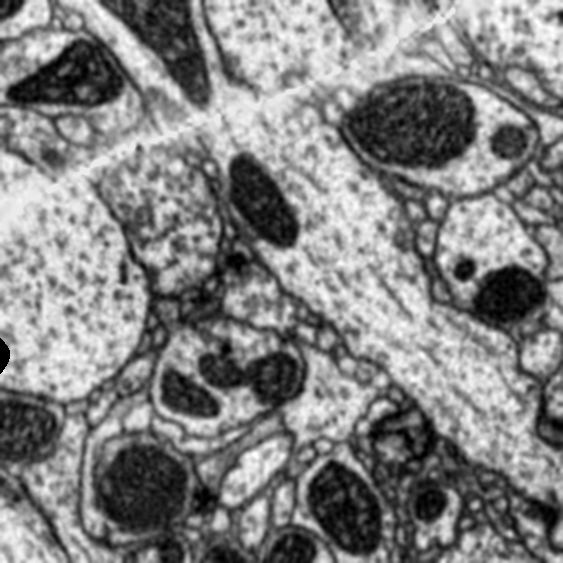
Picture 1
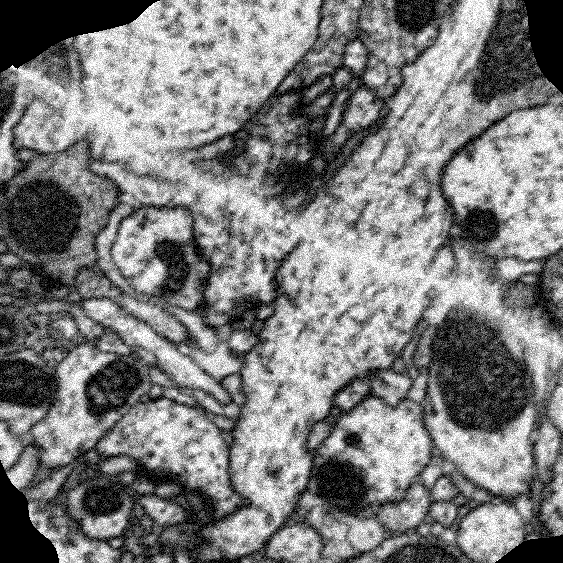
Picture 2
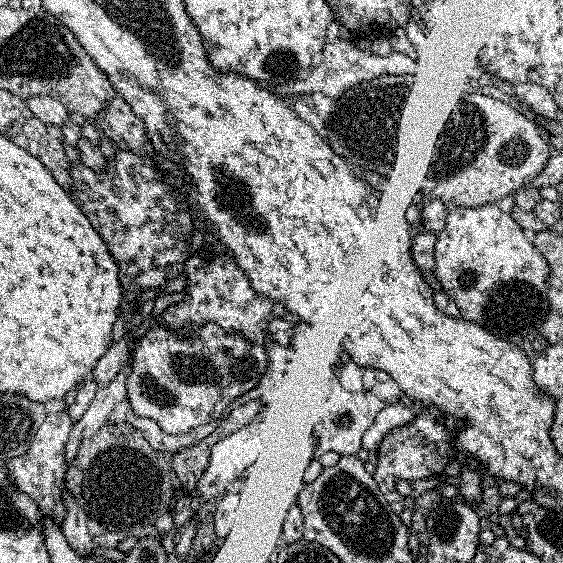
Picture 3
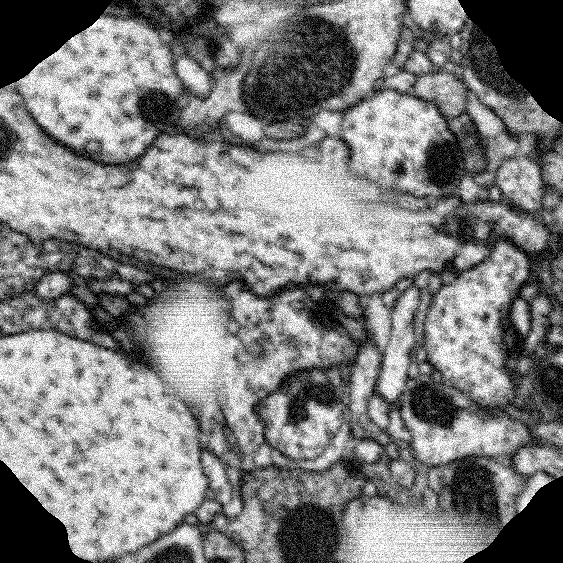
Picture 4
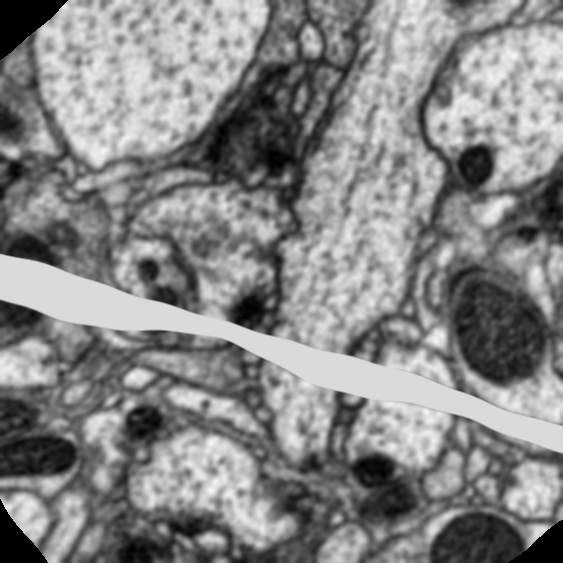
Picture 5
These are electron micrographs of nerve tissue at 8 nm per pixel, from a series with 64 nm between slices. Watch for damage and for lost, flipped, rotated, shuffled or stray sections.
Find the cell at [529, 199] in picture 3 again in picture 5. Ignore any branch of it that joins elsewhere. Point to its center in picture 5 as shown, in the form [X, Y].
[477, 462]

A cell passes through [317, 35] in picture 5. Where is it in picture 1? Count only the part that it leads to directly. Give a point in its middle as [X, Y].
[78, 131]

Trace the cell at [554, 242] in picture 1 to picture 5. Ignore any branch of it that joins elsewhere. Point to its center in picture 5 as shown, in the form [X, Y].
[445, 482]

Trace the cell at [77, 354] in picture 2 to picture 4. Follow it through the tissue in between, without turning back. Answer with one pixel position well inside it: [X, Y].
[447, 425]

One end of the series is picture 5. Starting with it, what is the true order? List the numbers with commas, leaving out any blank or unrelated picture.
5, 4, 2, 3, 1

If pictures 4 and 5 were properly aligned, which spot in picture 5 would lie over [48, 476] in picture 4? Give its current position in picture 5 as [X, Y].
[123, 6]

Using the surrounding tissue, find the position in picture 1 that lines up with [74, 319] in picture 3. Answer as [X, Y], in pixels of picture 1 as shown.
[100, 321]

